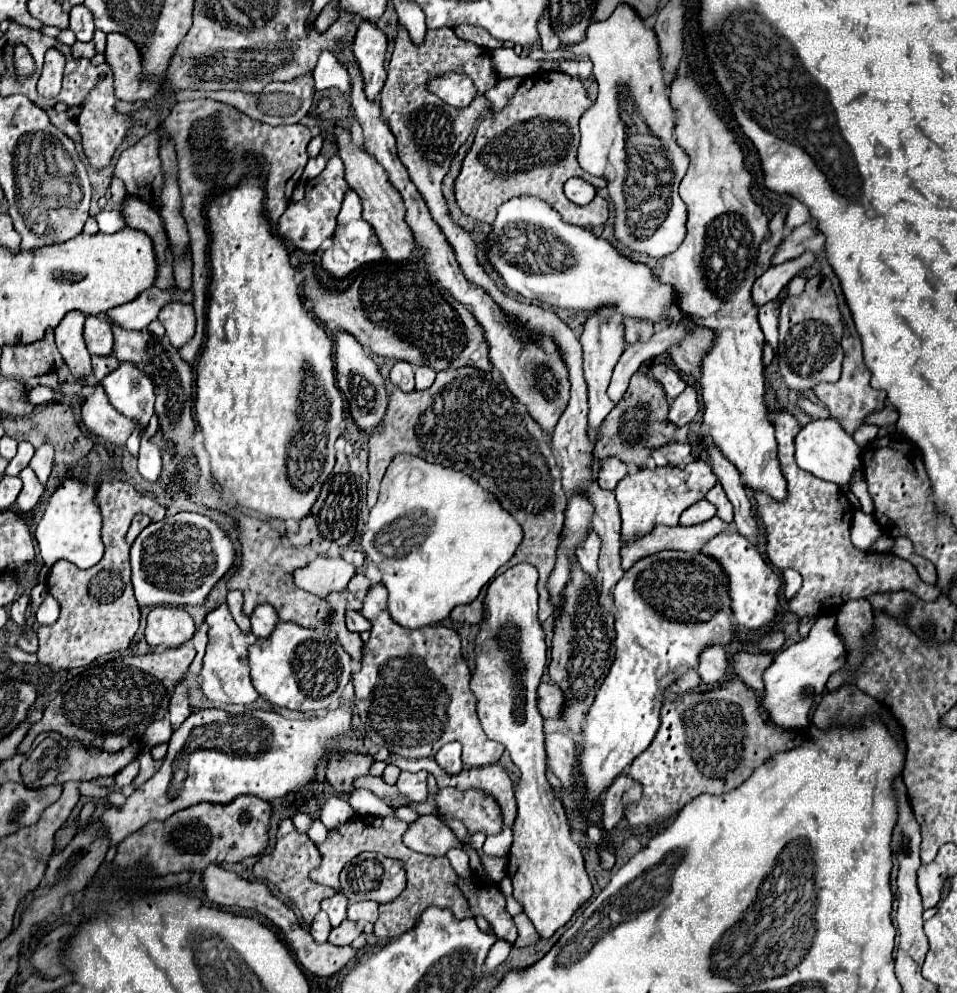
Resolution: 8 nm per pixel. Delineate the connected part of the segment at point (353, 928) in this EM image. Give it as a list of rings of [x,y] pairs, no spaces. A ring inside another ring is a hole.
[[[345,919],[339,927],[333,927],[333,931],[329,933],[329,939],[327,941],[331,945],[351,945],[353,939],[359,937],[359,935],[361,935],[361,929],[353,921]]]

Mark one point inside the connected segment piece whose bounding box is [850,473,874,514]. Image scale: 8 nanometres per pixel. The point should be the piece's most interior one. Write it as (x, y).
(859, 487)

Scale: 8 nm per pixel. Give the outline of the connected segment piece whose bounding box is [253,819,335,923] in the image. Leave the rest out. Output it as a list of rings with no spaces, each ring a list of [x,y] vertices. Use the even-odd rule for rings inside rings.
[[[283,819],[277,829],[277,843],[273,851],[261,855],[261,859],[255,863],[253,869],[257,877],[263,877],[265,881],[273,883],[301,911],[305,923],[311,923],[313,917],[321,911],[319,903],[335,895],[335,891],[331,891],[329,887],[319,887],[317,883],[309,881],[309,871],[313,871],[317,865],[319,865],[319,853],[317,853],[315,843],[305,833],[299,833],[293,827],[291,819]]]

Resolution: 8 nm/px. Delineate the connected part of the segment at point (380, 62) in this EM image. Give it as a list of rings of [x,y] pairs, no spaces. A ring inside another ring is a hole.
[[[363,19],[357,25],[357,33],[353,39],[353,53],[361,67],[365,79],[365,91],[369,99],[375,99],[385,83],[385,53],[387,53],[387,37],[385,33],[371,21]]]

